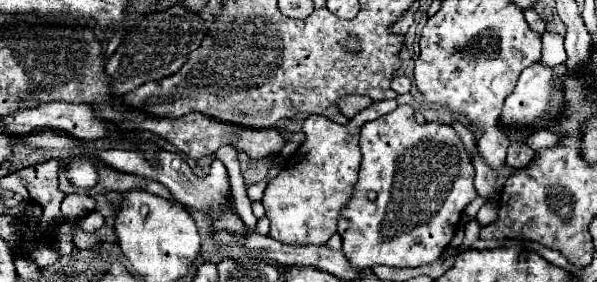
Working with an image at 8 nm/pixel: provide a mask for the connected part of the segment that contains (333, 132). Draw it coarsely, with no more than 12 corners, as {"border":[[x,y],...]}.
{"border":[[311,115],[305,143],[267,185],[269,235],[325,245],[361,163],[360,129]]}

